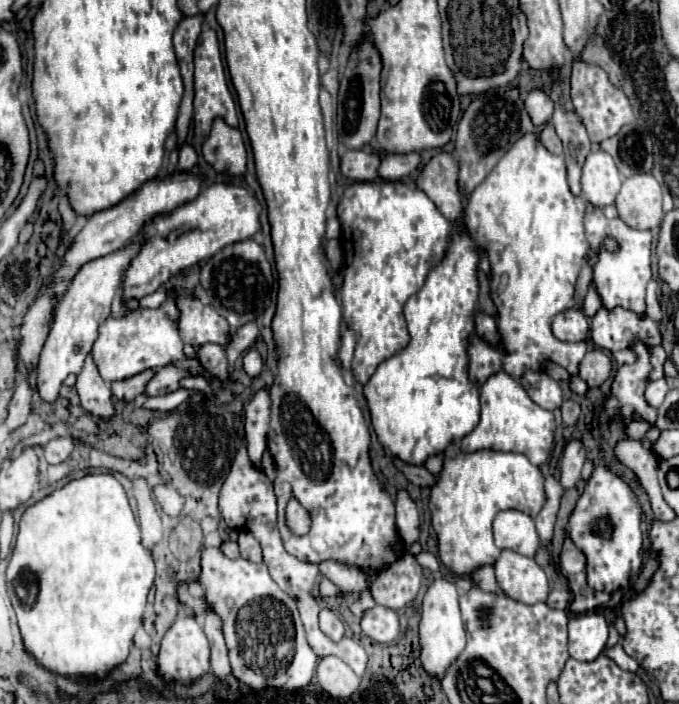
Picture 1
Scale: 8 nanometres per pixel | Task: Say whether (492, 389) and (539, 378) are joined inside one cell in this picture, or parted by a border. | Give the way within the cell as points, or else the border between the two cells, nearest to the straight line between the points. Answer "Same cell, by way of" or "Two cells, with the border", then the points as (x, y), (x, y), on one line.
Two cells, with the border (519, 381), (534, 403), (537, 403), (542, 409), (556, 413)

